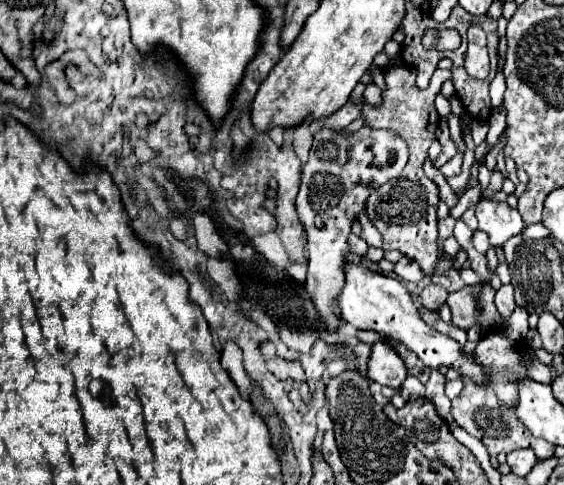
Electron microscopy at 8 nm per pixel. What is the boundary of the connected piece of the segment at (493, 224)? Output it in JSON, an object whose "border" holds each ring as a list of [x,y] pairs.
{"border":[[[480,201],[476,209],[478,229],[484,231],[490,239],[492,249],[504,249],[504,243],[522,231],[522,217],[518,209],[512,209],[506,201]]]}

